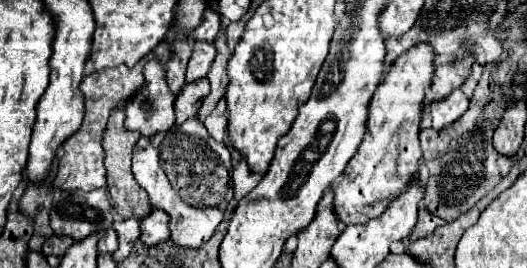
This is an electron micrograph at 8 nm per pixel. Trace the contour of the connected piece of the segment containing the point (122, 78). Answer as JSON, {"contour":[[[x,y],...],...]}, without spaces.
{"contour":[[[143,58],[141,62],[137,62],[137,66],[129,68],[125,64],[115,66],[115,68],[105,68],[99,72],[93,72],[89,76],[83,78],[81,82],[81,92],[85,96],[85,120],[83,126],[79,130],[79,134],[75,134],[75,138],[69,138],[63,144],[63,156],[59,160],[59,172],[55,178],[55,186],[57,182],[65,188],[65,190],[73,190],[73,188],[81,188],[81,190],[97,190],[103,188],[107,182],[107,170],[105,170],[105,152],[103,152],[103,134],[107,128],[107,120],[115,110],[125,108],[125,104],[131,100],[131,96],[143,86],[143,66],[145,66],[147,58]]]}

